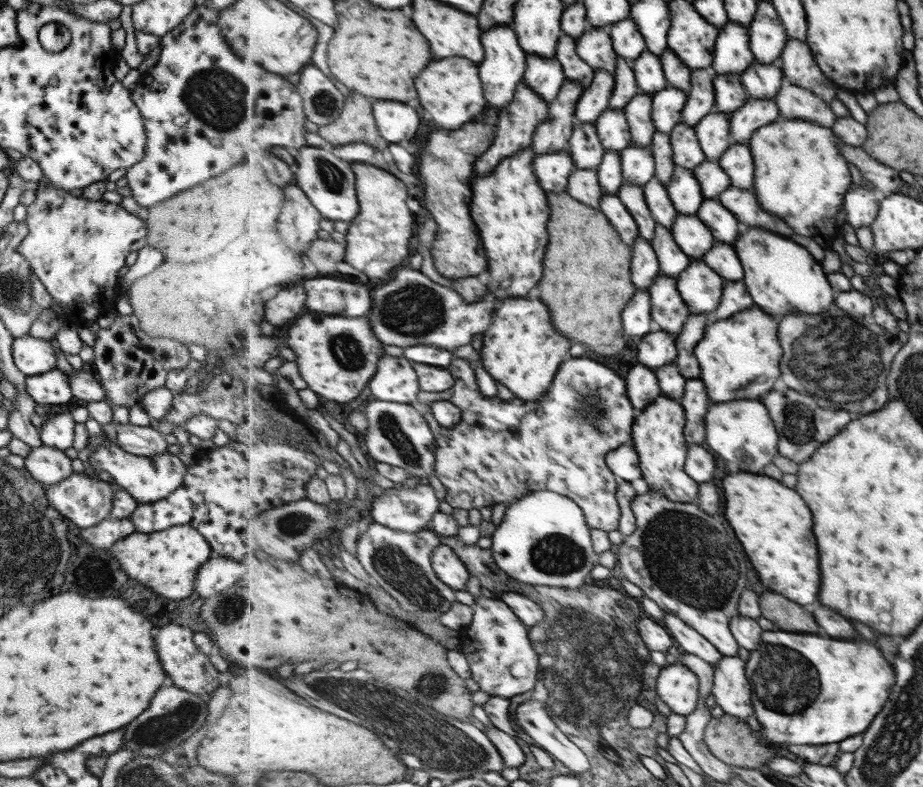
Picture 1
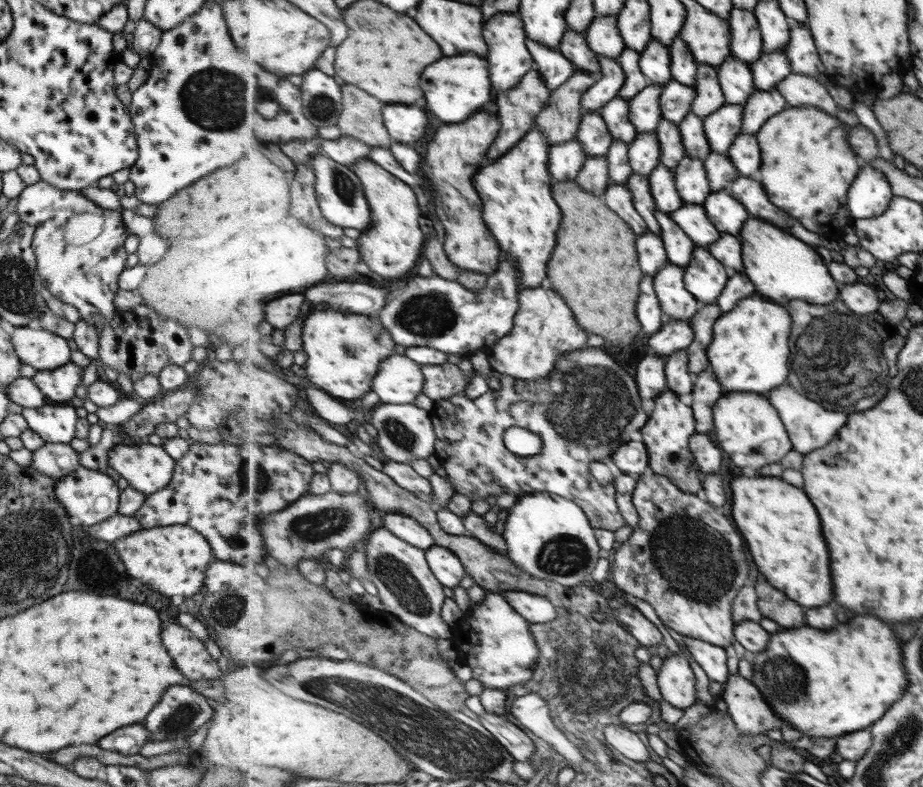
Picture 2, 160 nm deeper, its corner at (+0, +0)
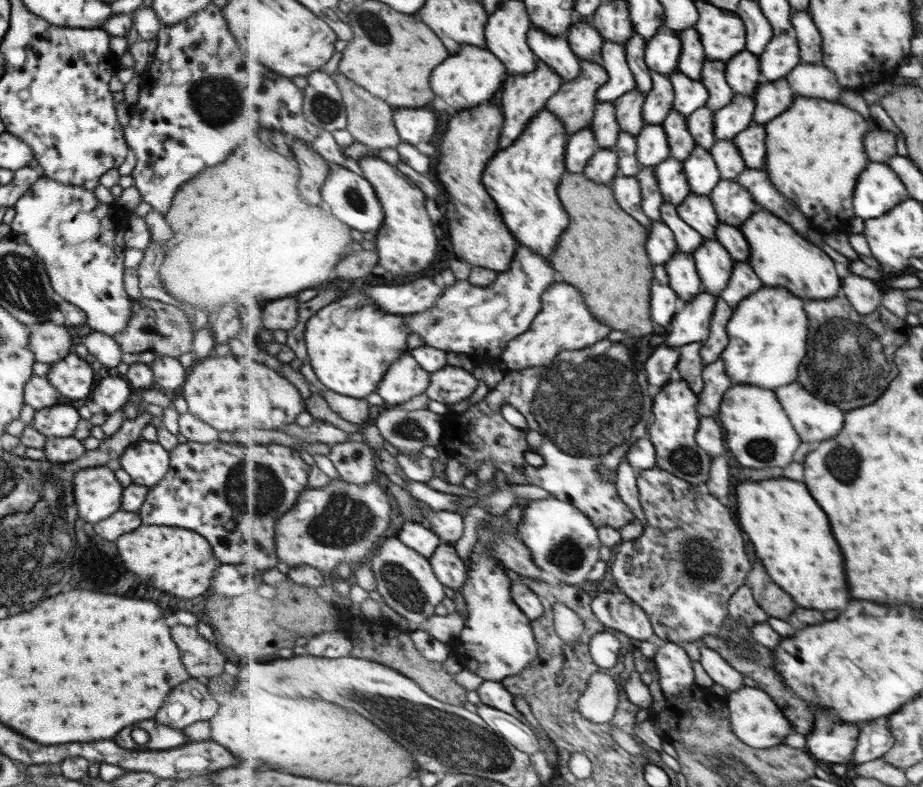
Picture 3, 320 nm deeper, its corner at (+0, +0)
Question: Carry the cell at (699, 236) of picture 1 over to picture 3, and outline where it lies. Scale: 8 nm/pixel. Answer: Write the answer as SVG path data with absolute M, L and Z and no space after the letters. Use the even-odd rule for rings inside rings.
M701 194L690 195L681 205L677 206L679 216L698 230L706 239L715 239L718 226L722 223L717 216L711 196Z

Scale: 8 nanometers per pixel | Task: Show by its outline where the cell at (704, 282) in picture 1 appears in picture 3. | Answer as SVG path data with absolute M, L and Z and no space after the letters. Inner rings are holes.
M717 238L705 239L703 246L693 254L704 292L715 296L720 296L729 284L736 263L721 243Z

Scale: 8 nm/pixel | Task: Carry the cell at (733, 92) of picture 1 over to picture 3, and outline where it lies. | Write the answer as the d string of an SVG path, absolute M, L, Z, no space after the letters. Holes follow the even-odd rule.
M745 49L728 61L727 66L726 77L735 94L754 97L764 81L760 55Z

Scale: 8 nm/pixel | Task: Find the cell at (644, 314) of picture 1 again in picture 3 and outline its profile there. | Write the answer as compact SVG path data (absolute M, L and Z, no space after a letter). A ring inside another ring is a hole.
M666 265L655 266L652 289L652 319L658 328L672 325L676 313L682 307L679 296L671 288L671 279Z

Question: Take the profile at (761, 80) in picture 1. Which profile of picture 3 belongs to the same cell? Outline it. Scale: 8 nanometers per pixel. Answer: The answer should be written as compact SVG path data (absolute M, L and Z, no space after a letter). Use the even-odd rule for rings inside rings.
M789 33L775 35L760 57L764 80L769 81L785 79L803 62L798 38Z

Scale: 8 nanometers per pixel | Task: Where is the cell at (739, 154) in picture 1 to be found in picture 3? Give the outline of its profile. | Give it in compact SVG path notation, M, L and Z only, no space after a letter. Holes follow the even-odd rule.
M753 124L734 138L748 168L765 170L768 160L767 135L766 125Z

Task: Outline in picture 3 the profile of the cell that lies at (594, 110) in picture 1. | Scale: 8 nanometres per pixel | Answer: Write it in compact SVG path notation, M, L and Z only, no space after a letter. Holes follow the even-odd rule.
M606 42L602 48L603 65L610 74L607 84L598 92L601 103L615 102L629 91L637 89L636 76L628 63L626 45L616 42Z

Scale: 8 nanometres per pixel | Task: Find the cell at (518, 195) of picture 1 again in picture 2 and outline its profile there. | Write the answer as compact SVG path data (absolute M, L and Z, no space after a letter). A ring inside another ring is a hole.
M535 124L535 127L512 148L511 151L501 156L500 159L490 161L476 174L474 183L477 192L484 202L484 220L491 233L497 237L503 260L511 262L522 276L523 288L539 288L541 282L547 278L547 262L551 260L551 254L557 246L557 230L563 220L563 212L556 198L553 197L552 186L555 183L550 171L550 144L547 135Z

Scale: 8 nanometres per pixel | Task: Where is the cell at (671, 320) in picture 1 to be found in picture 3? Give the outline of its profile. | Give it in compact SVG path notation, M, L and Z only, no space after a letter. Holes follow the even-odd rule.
M677 252L665 265L671 279L671 288L677 292L682 305L704 292L704 284L693 254Z

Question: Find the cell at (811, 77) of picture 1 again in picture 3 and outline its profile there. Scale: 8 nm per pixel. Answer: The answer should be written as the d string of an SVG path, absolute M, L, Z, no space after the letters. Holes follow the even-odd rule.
M797 12L792 16L796 37L800 44L800 55L805 63L821 63L824 61L823 36L817 30L811 14Z

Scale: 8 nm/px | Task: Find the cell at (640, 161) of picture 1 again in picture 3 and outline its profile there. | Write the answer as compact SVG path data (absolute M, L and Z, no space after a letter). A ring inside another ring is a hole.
M645 125L636 136L637 156L645 167L656 167L671 157L671 145L663 125Z

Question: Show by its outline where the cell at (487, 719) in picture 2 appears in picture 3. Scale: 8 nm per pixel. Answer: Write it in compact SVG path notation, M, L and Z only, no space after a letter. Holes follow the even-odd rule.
M481 702L476 704L477 712L487 721L490 728L501 735L507 742L519 750L529 754L541 751L541 743L532 728L521 722L516 716L507 714L503 710L487 706Z

